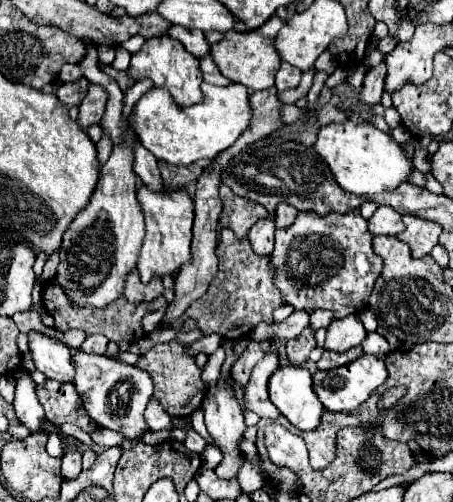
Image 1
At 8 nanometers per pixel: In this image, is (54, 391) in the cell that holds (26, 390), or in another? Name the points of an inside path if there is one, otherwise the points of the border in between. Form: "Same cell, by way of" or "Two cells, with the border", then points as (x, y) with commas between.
Two cells, with the border (37, 385), (36, 390), (38, 400), (40, 401), (40, 404), (44, 407), (45, 417), (49, 420), (49, 423), (51, 423), (53, 427)

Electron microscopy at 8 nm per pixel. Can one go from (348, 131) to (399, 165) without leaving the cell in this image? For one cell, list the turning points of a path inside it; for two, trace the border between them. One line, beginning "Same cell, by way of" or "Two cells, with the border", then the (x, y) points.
Same cell, by way of (357, 150)

